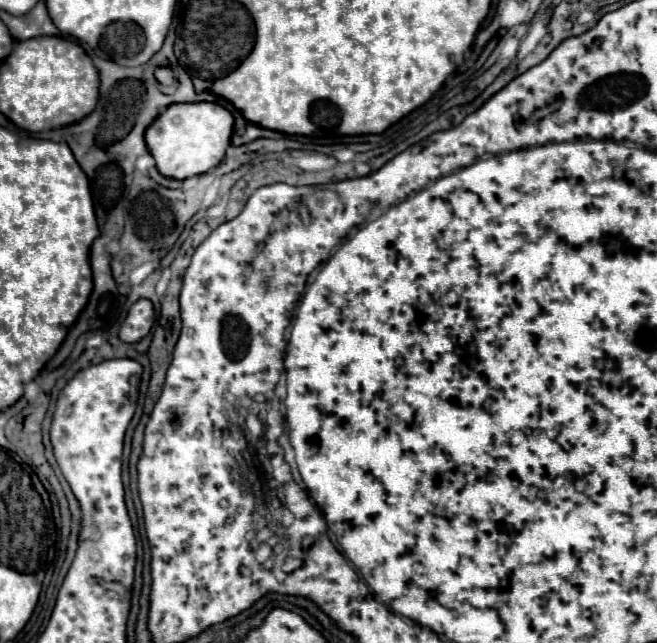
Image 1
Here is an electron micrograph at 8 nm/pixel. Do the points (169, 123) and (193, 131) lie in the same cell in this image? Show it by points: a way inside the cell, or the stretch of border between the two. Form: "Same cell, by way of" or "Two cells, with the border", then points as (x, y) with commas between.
Same cell, by way of (181, 135)

